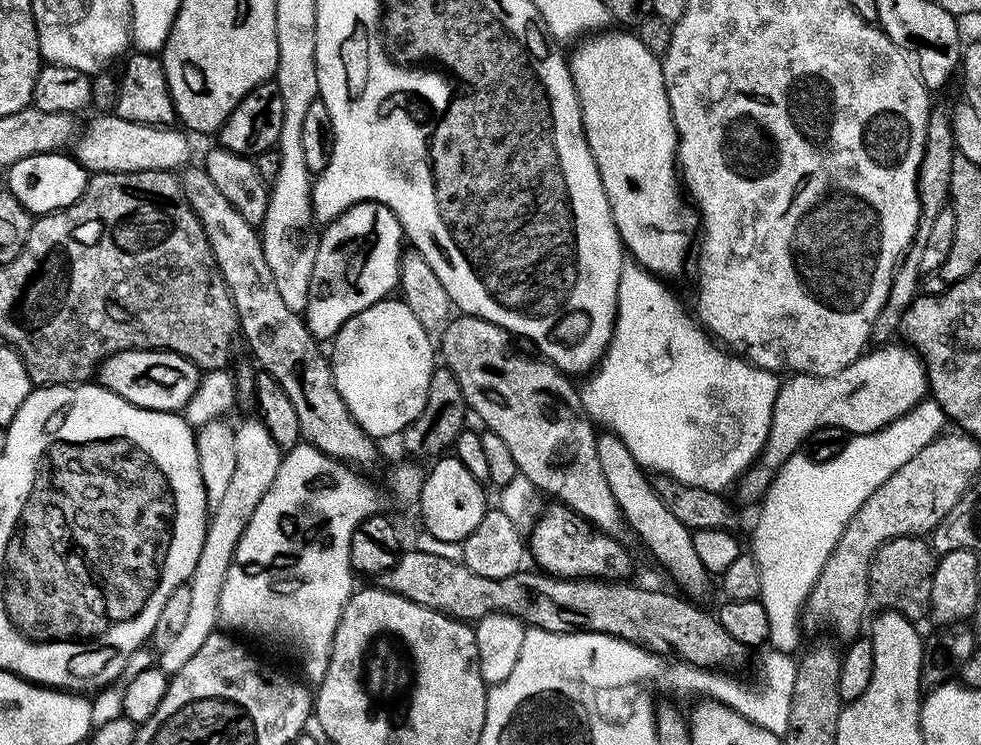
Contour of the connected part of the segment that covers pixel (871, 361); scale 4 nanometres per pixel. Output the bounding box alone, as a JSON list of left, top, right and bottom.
[738,342,929,501]

